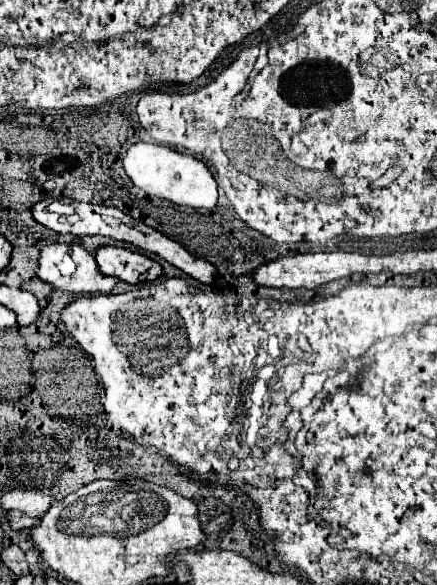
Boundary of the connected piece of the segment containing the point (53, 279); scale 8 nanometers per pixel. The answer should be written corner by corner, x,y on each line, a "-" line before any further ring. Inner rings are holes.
50,244
40,252
36,274
42,282
50,284
56,290
68,292
68,294
96,294
96,292
112,292
112,288
118,284
118,278
100,274
96,260
90,252
86,252
80,244

